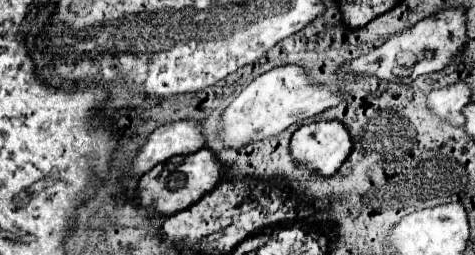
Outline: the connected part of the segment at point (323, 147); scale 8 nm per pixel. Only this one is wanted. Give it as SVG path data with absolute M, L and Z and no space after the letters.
M317 121L301 125L293 137L291 137L291 159L295 165L311 169L319 177L331 177L337 173L337 169L343 165L345 157L351 153L351 137L343 123L339 121Z

